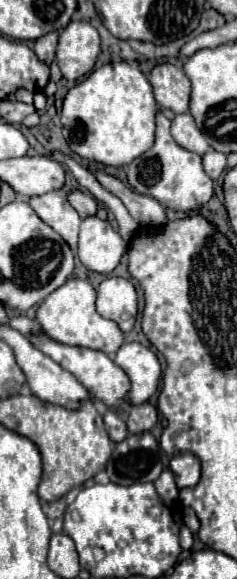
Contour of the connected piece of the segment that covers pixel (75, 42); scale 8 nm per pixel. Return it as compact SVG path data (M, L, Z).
M84 20L70 22L58 42L56 62L66 80L80 80L92 72L100 54L100 36L96 28Z

